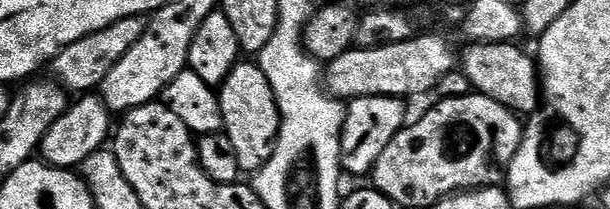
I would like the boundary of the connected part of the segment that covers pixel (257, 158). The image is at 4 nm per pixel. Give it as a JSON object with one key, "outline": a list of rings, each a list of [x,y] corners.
{"outline":[[[238,62],[219,89],[225,136],[231,138],[242,173],[256,174],[271,158],[281,134],[281,111],[267,74],[260,63]]]}

